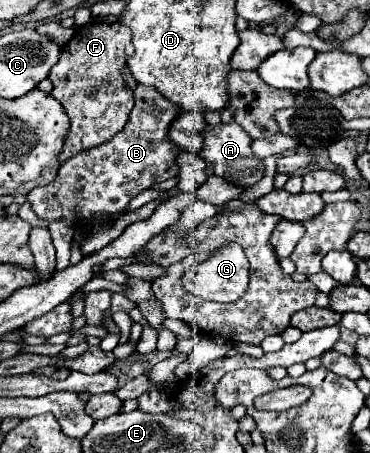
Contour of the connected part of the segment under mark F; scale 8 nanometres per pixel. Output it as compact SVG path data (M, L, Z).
M93 21L79 27L69 45L61 49L59 61L49 73L49 81L53 83L51 95L61 105L67 105L67 115L71 121L69 133L63 141L63 151L57 157L59 163L65 163L77 153L103 145L113 137L113 133L123 129L133 109L133 89L137 87L137 81L127 67L127 59L131 55L133 43L129 29L121 23L103 21Z

